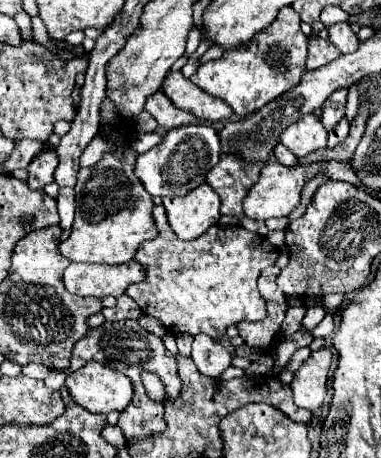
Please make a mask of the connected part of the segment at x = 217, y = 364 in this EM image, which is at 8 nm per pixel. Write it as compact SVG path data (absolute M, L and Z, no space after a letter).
M197 334L193 342L191 358L195 360L201 374L217 378L231 366L233 354L229 352L229 348L223 342L213 340L205 334Z

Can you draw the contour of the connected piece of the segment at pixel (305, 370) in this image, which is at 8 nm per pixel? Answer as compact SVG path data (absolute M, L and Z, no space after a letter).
M327 348L311 352L309 360L303 362L303 366L295 372L291 382L297 406L307 408L311 412L321 408L323 398L327 394L329 366L331 366L331 352Z

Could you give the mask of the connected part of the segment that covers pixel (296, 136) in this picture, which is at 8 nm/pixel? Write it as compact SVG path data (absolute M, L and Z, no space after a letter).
M307 114L283 130L281 144L285 144L295 156L301 158L327 146L327 130L321 118L317 118L315 114Z

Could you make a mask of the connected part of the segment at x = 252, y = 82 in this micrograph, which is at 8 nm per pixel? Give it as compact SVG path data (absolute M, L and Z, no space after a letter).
M285 6L279 12L277 20L267 28L267 32L261 32L261 36L257 36L257 40L249 44L249 48L225 52L219 60L201 64L199 70L191 76L191 82L207 94L225 100L235 110L235 114L253 114L263 104L275 100L277 96L293 88L301 72L305 70L307 36L303 34L299 24L299 14L291 6Z

